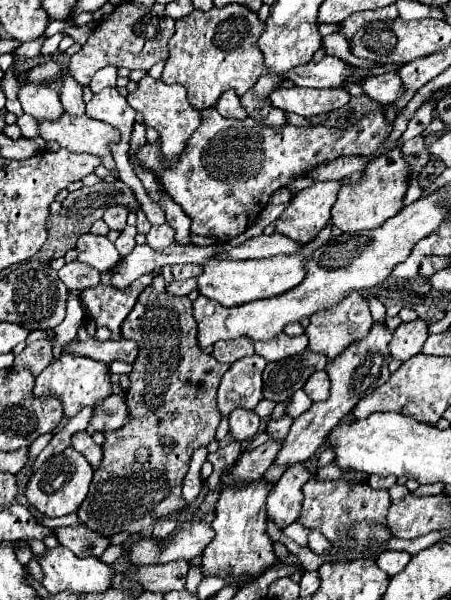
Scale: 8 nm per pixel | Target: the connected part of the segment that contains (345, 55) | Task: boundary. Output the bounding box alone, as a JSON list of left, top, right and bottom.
[321,32,379,69]

